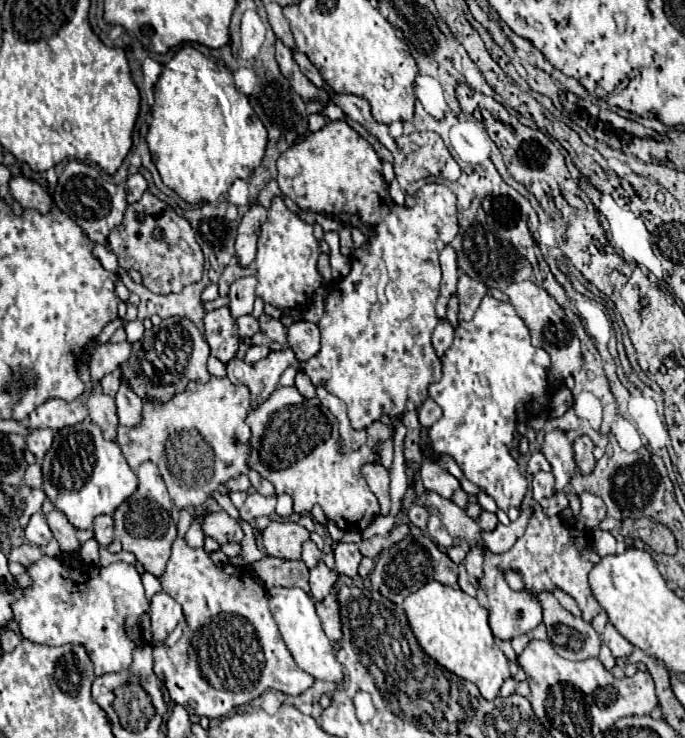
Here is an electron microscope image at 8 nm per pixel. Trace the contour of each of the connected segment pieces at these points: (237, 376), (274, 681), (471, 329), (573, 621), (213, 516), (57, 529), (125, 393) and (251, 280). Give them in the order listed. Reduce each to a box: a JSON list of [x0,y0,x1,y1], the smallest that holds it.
[[227,347,295,407],[153,537,315,719],[429,293,551,511],[535,591,601,659],[201,511,243,545],[47,511,81,553],[115,379,141,427],[229,277,257,319]]

